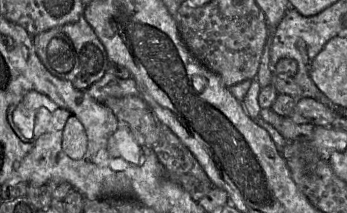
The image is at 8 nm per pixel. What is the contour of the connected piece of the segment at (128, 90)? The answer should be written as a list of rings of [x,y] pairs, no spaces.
[[[110,65],[104,76],[84,91],[88,96],[99,103],[107,98],[121,98],[126,96],[139,96],[134,79],[120,79],[114,74],[114,66]]]

